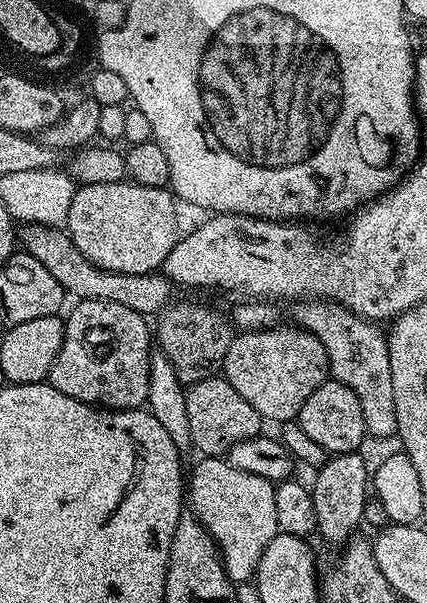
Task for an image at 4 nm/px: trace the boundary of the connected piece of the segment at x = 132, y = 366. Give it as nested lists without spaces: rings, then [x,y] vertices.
[[[79,300],[78,305],[64,317],[64,343],[56,363],[52,363],[48,383],[56,391],[64,391],[72,399],[85,405],[104,409],[140,409],[146,405],[148,395],[148,371],[152,352],[152,329],[146,326],[147,318],[141,313],[124,307],[124,303]]]

